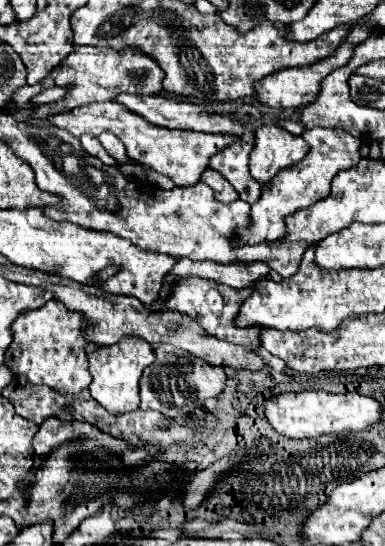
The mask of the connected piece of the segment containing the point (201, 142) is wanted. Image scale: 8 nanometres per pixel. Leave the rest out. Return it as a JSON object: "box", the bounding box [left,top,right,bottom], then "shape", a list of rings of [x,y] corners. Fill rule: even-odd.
{"box":[54,102,238,186],"shape":[[[98,102],[92,106],[80,106],[80,108],[68,110],[64,114],[54,114],[54,126],[70,130],[72,136],[76,138],[82,134],[100,136],[102,132],[112,132],[124,142],[130,158],[172,178],[176,186],[196,184],[200,180],[202,170],[208,166],[210,158],[238,140],[232,134],[208,134],[208,132],[170,130],[170,128],[154,126],[148,120],[140,118],[138,114],[130,112],[126,106],[120,106],[116,102]]]}

